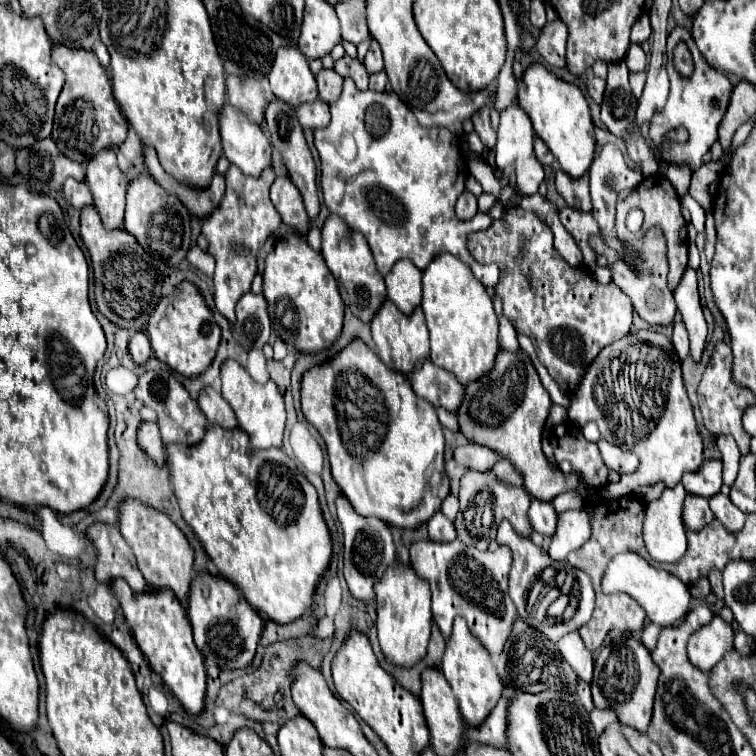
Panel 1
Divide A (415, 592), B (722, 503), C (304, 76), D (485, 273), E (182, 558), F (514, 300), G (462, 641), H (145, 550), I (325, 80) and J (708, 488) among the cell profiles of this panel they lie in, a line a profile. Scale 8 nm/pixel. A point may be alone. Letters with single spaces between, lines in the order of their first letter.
A
B
C
D
E H
F
G
I
J

